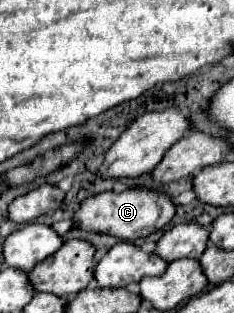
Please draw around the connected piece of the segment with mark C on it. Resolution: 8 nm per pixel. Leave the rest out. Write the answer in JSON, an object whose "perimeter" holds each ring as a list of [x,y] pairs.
{"perimeter":[[[128,188],[124,192],[110,190],[86,198],[74,216],[74,224],[88,232],[110,234],[120,240],[134,242],[168,226],[174,214],[176,214],[176,204],[172,202],[170,194],[158,190],[146,190],[146,188]]]}

